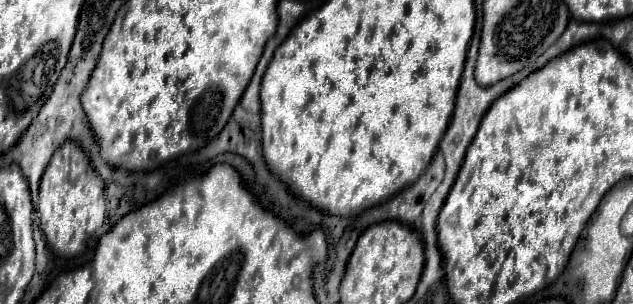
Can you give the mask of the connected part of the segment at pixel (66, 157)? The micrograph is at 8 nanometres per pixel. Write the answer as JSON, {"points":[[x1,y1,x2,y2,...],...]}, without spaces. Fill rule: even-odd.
{"points":[[64,142,46,166,40,182,40,198,36,210,48,246,56,254,82,252,86,248,86,240,104,224,104,182,92,168,90,156,76,142]]}

